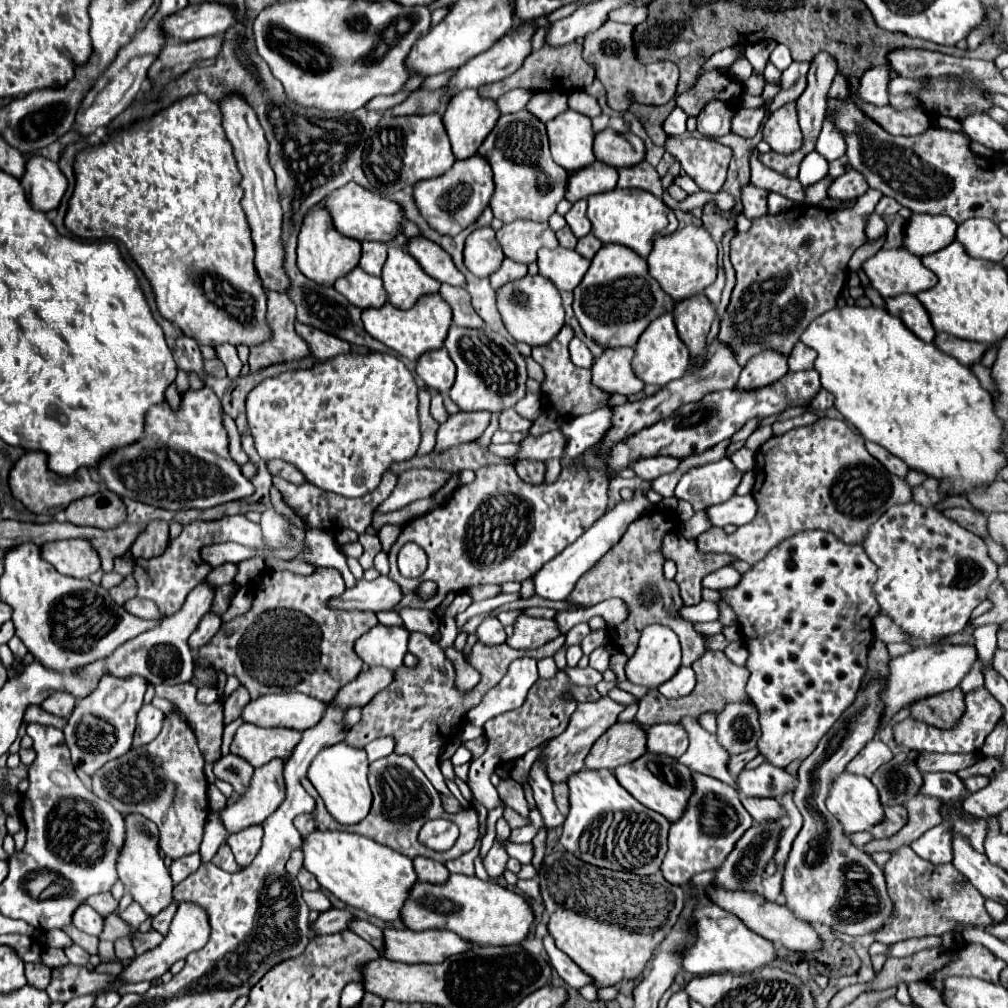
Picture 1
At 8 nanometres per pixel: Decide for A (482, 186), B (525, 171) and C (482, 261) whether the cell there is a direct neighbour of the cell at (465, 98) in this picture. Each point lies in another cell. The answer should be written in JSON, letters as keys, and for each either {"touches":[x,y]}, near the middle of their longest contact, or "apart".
{"A":{"touches":[466,157]},"B":{"touches":[488,134]},"C":"apart"}

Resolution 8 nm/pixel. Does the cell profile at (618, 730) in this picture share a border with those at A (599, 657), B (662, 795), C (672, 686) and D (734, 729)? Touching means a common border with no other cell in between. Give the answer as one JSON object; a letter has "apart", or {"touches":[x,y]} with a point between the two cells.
{"A":"apart","B":{"touches":[631,761]},"C":"apart","D":"apart"}

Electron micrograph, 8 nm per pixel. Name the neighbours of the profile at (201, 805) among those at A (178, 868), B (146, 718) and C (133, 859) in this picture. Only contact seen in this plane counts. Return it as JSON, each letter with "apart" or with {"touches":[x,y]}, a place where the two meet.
{"A":{"touches":[186,855]},"B":{"touches":[155,737]},"C":{"touches":[151,820]}}

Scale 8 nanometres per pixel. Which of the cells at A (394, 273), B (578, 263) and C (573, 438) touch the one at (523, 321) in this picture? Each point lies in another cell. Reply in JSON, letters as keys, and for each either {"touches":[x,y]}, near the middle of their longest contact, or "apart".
{"A":"apart","B":{"touches":[550,281]},"C":"apart"}

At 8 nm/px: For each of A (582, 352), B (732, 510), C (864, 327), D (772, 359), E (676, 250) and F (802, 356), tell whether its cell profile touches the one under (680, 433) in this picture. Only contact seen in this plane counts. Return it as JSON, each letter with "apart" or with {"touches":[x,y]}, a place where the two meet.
{"A":"apart","B":"apart","C":{"touches":[819,377]},"D":{"touches":[763,385]},"E":"apart","F":{"touches":[801,370]}}

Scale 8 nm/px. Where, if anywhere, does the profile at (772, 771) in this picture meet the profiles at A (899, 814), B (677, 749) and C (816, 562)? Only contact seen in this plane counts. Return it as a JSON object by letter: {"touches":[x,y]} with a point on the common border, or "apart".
{"A":"apart","B":"apart","C":{"touches":[775,765]}}

